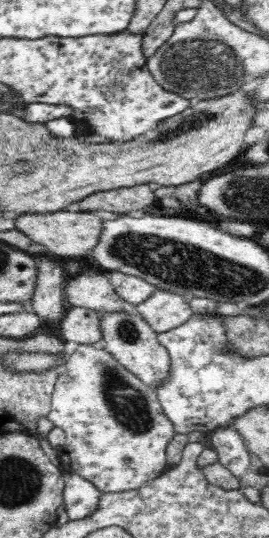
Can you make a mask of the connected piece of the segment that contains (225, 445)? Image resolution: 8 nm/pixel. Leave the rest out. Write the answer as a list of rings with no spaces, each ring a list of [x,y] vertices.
[[[218,429],[209,434],[212,449],[218,456],[218,462],[227,467],[234,475],[240,476],[248,471],[252,459],[250,450],[236,429]]]

